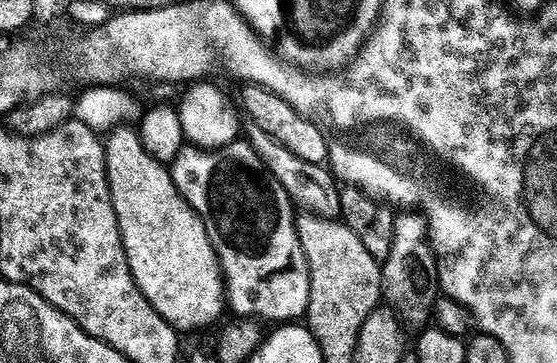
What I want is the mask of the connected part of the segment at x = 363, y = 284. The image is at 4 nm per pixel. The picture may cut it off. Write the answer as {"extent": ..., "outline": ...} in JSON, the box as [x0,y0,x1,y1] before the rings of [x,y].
{"extent":[296,213,382,344],"outline":[[[300,213],[296,216],[296,232],[304,250],[310,273],[310,301],[306,326],[319,340],[341,339],[351,344],[351,323],[360,325],[382,303],[382,267],[370,257],[364,239],[347,222],[324,219],[320,215]]]}

